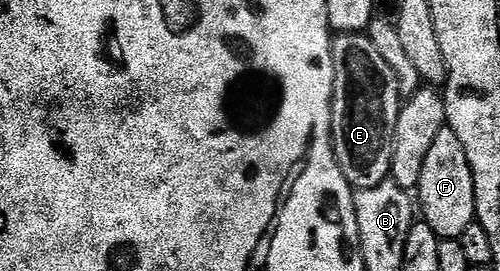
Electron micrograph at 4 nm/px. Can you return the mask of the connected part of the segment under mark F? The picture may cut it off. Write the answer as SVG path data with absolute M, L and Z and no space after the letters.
M449 126L442 128L440 134L436 134L436 142L432 142L428 158L424 158L424 170L420 173L416 200L420 205L421 219L428 226L432 226L439 240L459 239L464 230L468 230L468 226L475 223L474 175L460 138L456 138Z

